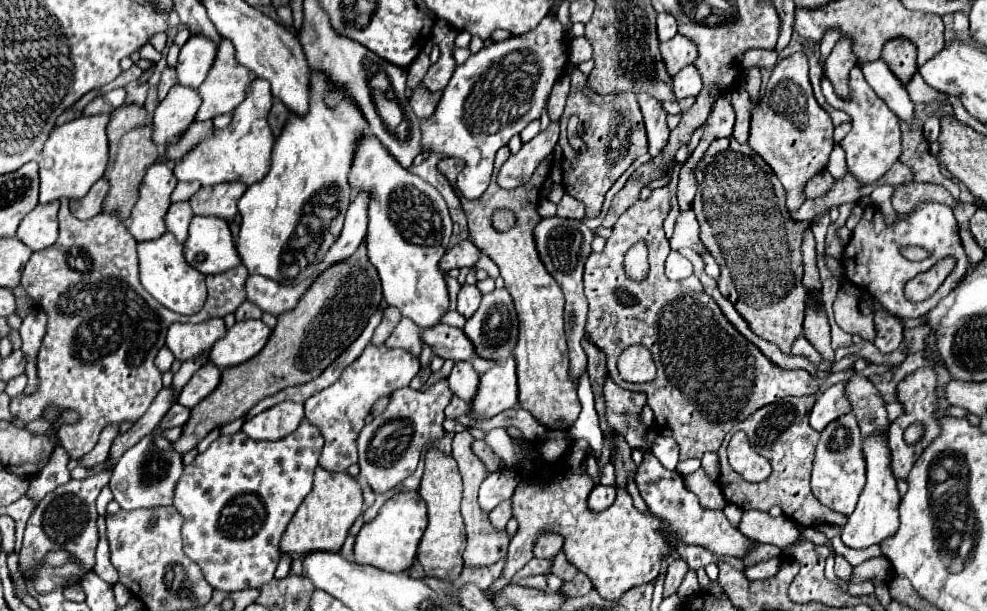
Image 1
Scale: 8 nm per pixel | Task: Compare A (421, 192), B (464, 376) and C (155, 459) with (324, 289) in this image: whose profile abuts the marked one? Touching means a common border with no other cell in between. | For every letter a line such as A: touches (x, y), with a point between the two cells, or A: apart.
A: touches (373, 269)
B: apart
C: touches (175, 450)

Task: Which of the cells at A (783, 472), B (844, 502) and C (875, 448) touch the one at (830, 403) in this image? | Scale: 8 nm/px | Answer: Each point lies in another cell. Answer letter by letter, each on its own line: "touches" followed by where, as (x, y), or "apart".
A: touches (808, 417)
B: touches (834, 419)
C: apart

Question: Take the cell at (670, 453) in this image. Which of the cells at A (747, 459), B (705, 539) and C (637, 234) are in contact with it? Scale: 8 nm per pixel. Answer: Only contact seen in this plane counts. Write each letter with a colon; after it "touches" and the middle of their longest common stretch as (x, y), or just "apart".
A: apart
B: touches (660, 461)
C: touches (674, 440)

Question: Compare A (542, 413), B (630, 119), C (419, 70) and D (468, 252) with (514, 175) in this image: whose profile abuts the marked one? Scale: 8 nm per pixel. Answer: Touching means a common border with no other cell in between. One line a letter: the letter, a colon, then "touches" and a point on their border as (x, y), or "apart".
A: touches (520, 185)
B: touches (558, 133)
C: apart
D: apart

